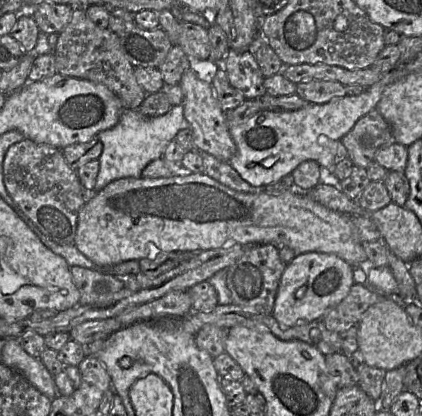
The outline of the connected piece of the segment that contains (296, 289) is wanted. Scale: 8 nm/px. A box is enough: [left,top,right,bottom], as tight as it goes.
[272,252,355,327]

